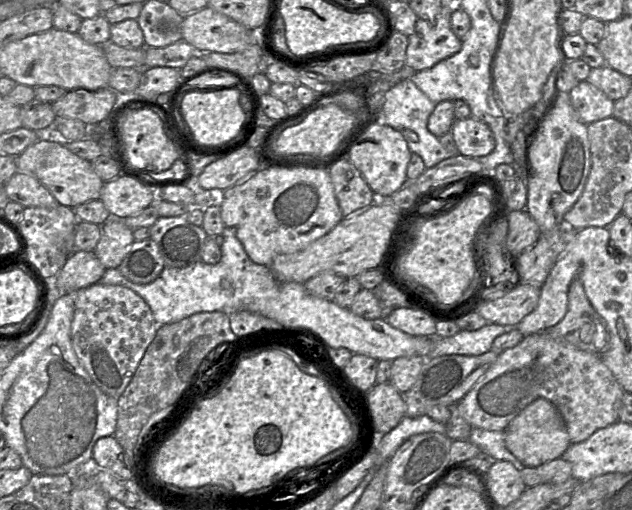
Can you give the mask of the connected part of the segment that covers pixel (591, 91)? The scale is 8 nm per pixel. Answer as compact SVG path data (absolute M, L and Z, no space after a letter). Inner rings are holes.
M588 81L580 82L569 94L578 117L587 125L613 116L615 101Z

